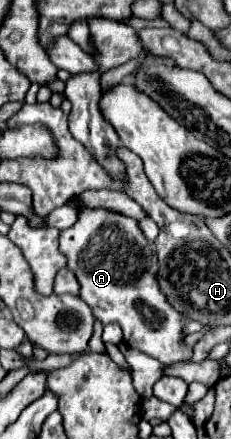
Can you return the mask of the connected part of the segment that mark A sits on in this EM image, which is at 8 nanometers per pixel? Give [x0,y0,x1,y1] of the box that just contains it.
[58,207,192,365]

